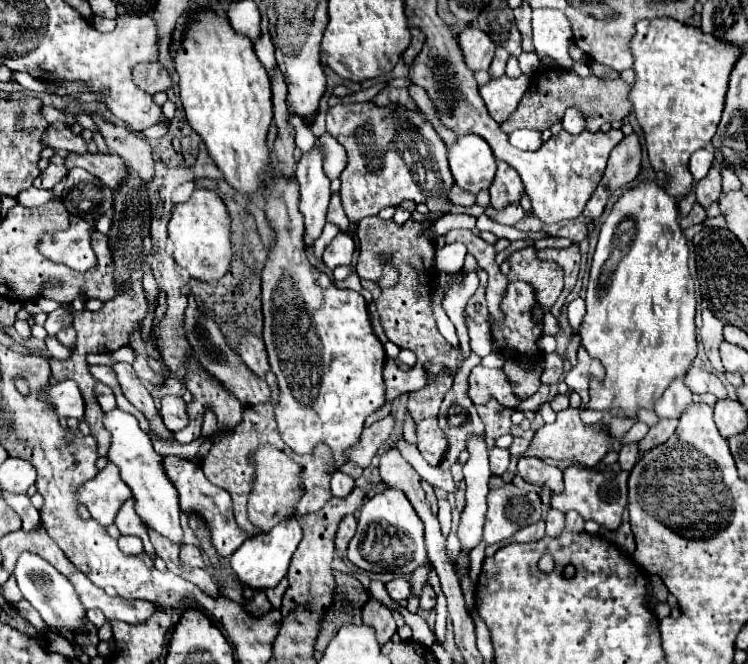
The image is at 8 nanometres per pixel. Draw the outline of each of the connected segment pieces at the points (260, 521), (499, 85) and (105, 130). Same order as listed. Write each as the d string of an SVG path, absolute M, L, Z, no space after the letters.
M262 444L252 454L254 464L254 484L248 498L248 518L262 532L272 530L284 518L294 516L294 506L302 496L302 480L298 476L298 464L292 462L282 450L270 444Z
M502 76L498 80L490 80L488 84L480 86L480 96L486 102L488 114L500 124L516 110L528 86L530 86L528 76L520 76L520 78Z
M94 116L94 120L100 126L100 134L104 136L108 148L120 154L140 174L142 182L150 182L154 176L154 156L150 144L122 126L108 124L98 116Z

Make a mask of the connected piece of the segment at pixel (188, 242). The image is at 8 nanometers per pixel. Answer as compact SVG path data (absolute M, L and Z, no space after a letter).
M200 188L186 202L178 204L168 224L168 236L174 244L176 264L184 268L190 278L196 278L200 282L214 282L228 272L232 260L230 216L216 192Z

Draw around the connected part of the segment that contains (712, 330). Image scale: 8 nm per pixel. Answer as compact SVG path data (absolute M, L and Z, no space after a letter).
M710 310L702 312L702 328L700 328L702 344L704 344L704 350L706 350L706 356L712 364L712 368L718 374L726 372L720 362L720 356L718 356L718 344L722 342L722 328L724 328L724 324L718 318L714 318L714 314Z

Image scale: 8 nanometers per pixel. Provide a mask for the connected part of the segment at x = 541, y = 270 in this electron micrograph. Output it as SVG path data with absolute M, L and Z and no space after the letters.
M534 246L518 250L510 256L510 272L507 279L510 282L524 280L536 286L536 296L544 310L543 335L554 336L560 330L557 319L550 314L550 308L558 300L564 288L562 278L564 278L564 270L556 262L538 260Z

